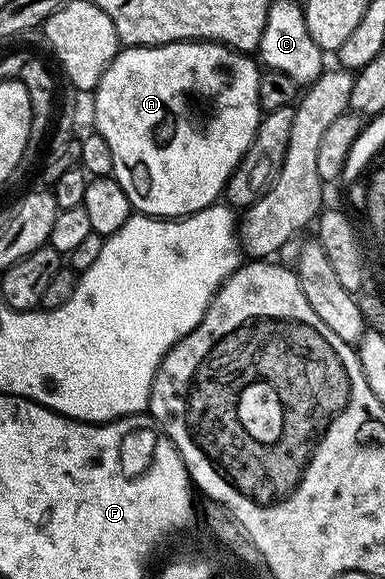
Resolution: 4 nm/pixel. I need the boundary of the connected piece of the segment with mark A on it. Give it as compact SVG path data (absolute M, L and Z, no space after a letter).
M184 40L177 44L126 46L119 51L112 63L104 70L98 87L93 91L95 96L94 127L102 135L104 142L108 142L108 147L112 149L114 181L122 187L124 194L128 194L131 209L135 213L159 218L181 218L219 203L220 197L225 193L226 184L230 181L230 175L234 173L236 166L252 146L252 142L258 136L258 128L262 125L264 113L260 106L261 77L259 61L253 55L236 52L233 48L227 48L225 44Z

